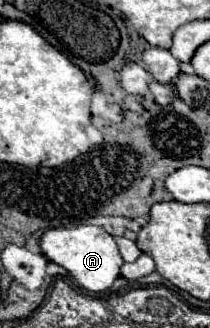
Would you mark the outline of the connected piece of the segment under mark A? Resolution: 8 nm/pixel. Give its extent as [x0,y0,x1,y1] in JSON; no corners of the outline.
[40,226,124,292]

